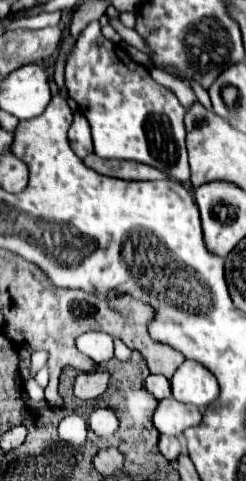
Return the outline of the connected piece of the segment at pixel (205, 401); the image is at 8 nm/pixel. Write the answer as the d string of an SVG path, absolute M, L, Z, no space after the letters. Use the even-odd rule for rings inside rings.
M188 359L176 369L170 383L172 383L172 395L176 401L196 405L198 409L206 409L220 395L216 377L200 363L188 361Z

